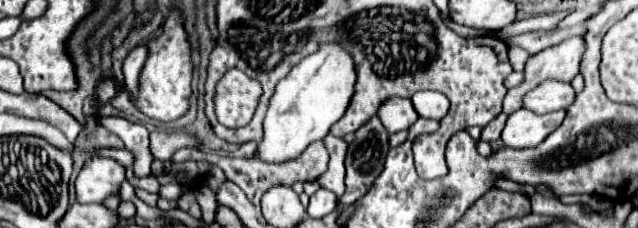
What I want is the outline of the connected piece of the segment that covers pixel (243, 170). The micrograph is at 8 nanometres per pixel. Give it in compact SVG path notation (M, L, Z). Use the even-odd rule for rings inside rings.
M320 141L312 143L298 159L294 161L288 161L288 163L282 163L282 165L266 165L258 159L236 159L236 157L226 157L226 155L218 155L218 153L204 153L200 149L180 149L174 153L172 157L174 161L210 161L214 165L218 165L220 169L224 169L226 177L230 181L234 181L244 193L246 197L250 199L252 205L260 205L260 199L264 195L264 191L268 191L268 187L276 187L276 185L294 185L296 181L316 181L324 171L326 171L326 165L328 165L328 151L324 149L324 145Z

